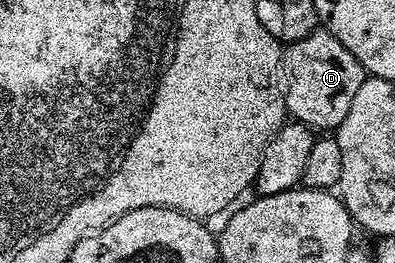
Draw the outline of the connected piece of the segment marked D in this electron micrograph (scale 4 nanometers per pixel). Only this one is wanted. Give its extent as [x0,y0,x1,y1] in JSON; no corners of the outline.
[284,28,368,132]

